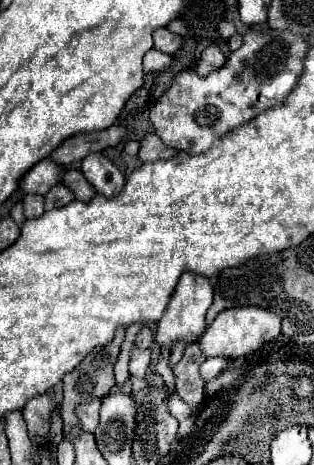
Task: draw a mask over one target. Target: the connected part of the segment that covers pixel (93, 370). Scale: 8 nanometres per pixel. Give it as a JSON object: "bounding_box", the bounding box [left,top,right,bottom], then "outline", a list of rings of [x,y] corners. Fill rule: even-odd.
{"bounding_box":[62,329,124,429],"outline":[[[120,329],[120,331],[116,331],[116,339],[110,343],[110,345],[106,345],[106,347],[102,347],[100,351],[92,351],[72,373],[68,373],[68,375],[64,375],[64,401],[62,401],[62,417],[64,417],[64,423],[66,423],[66,427],[64,429],[76,429],[76,427],[80,427],[80,423],[78,423],[78,419],[76,419],[76,413],[74,413],[74,407],[78,405],[78,403],[90,403],[92,399],[102,399],[104,395],[108,395],[110,393],[110,389],[116,385],[116,381],[114,381],[114,363],[116,363],[116,359],[118,359],[118,353],[120,353],[120,345],[122,345],[122,339],[124,339],[124,331]]]}

